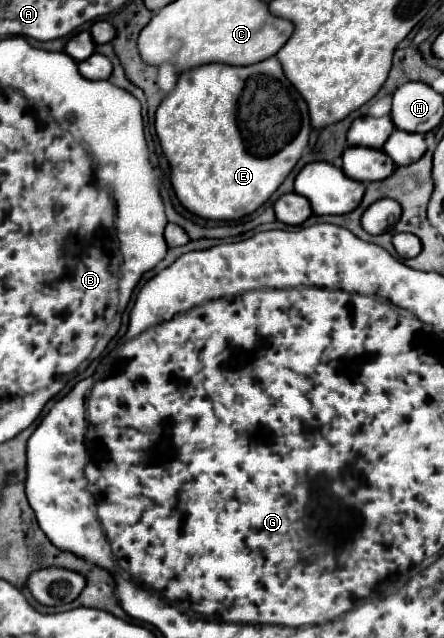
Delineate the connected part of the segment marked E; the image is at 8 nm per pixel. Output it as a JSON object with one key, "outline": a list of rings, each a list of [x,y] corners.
{"outline":[[[275,57],[249,67],[209,63],[183,71],[177,87],[155,113],[155,129],[171,165],[171,185],[179,203],[193,215],[211,221],[235,221],[257,211],[293,171],[311,133],[307,103],[287,81]]]}

